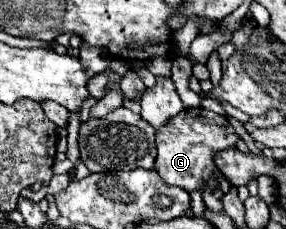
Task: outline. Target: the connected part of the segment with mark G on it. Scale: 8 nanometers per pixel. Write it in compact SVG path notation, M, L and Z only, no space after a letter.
M204 108L182 110L178 116L170 118L170 124L166 124L166 128L160 128L156 132L156 144L158 144L156 170L164 182L172 186L180 186L188 192L196 188L202 190L204 180L208 180L210 186L216 188L218 180L212 172L216 166L214 154L236 146L236 142L238 142L238 136L224 116L218 116Z

